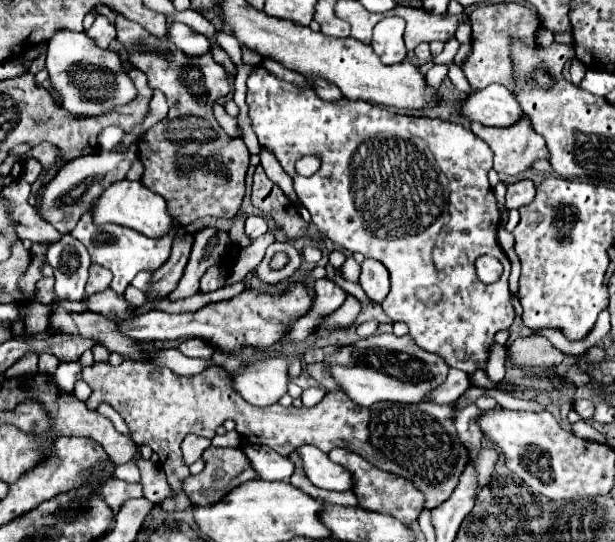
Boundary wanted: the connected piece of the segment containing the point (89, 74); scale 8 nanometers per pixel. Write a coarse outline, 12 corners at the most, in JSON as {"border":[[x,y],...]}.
{"border":[[58,30],[46,68],[78,116],[132,102],[118,54]]}

